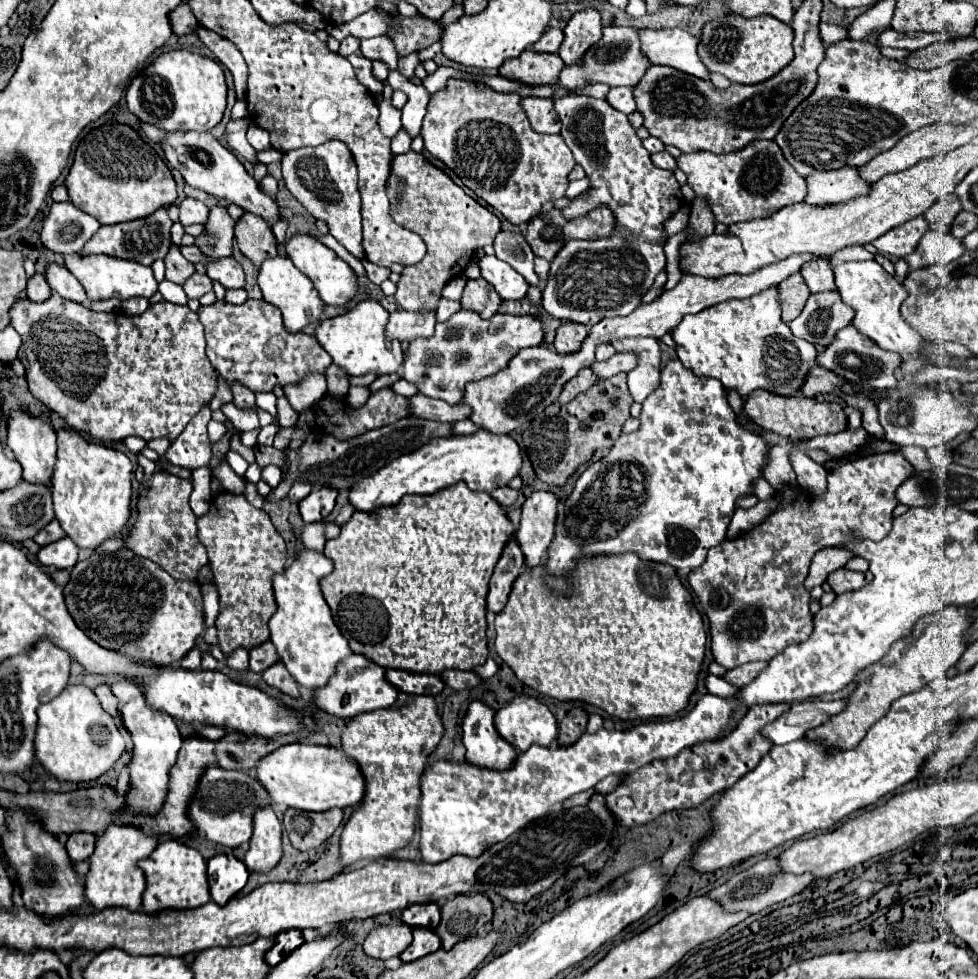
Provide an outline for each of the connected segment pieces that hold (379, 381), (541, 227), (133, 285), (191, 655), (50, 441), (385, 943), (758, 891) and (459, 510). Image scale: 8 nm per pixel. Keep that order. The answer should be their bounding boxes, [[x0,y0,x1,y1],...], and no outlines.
[[370,374,400,392],[524,204,616,262],[66,254,158,300],[180,646,202,670],[8,412,56,486],[364,922,412,960],[706,858,812,914],[322,482,514,674]]

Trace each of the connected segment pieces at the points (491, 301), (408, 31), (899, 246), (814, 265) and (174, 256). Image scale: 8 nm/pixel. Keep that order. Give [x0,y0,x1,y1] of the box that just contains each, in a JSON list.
[[460,278,502,318],[388,18,442,56],[872,216,928,258],[800,258,836,292],[164,246,196,284]]

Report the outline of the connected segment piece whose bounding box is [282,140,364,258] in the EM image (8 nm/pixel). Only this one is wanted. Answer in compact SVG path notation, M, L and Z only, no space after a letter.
M330 140L314 148L298 148L282 158L282 174L292 196L318 220L324 220L330 234L356 258L364 258L362 250L362 216L358 194L358 172L348 146L342 140Z

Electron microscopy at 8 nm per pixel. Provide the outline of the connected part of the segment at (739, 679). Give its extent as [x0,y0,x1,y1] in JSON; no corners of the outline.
[722,662,766,688]

